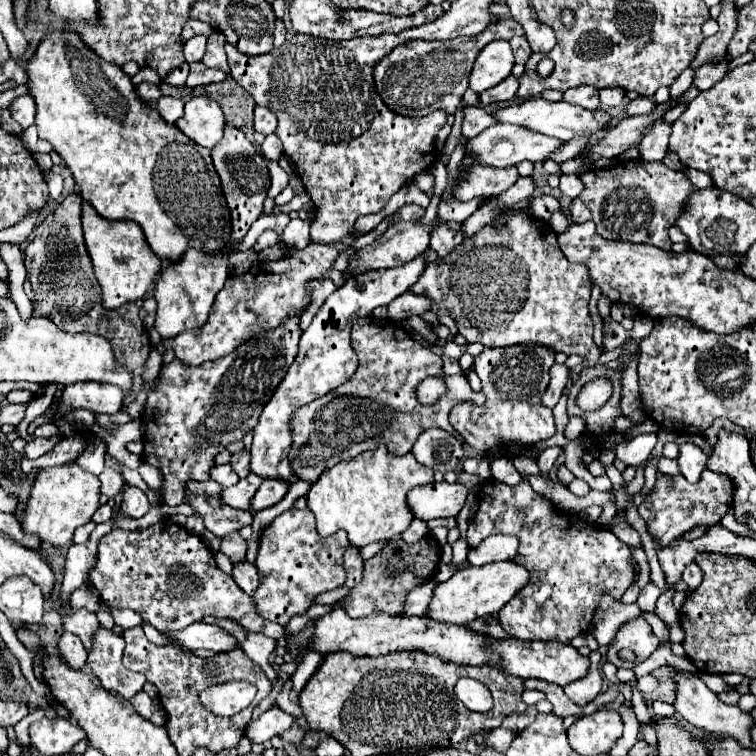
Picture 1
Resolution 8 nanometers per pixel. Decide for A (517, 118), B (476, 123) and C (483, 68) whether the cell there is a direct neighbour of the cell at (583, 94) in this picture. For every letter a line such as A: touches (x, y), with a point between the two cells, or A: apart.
A: touches (581, 106)
B: apart
C: apart

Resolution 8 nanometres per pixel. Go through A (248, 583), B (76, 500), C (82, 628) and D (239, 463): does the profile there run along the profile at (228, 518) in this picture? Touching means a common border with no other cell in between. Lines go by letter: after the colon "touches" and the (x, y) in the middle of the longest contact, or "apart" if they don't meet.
A: apart
B: apart
C: apart
D: apart

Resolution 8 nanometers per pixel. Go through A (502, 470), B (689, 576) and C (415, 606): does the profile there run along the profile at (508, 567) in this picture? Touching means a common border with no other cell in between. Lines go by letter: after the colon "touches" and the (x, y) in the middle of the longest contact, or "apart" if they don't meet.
A: apart
B: apart
C: touches (431, 598)

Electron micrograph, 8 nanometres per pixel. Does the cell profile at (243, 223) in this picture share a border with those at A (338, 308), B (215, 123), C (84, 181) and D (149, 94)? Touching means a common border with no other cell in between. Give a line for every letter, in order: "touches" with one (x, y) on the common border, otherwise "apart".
A: apart
B: touches (221, 138)
C: touches (223, 194)
D: apart

